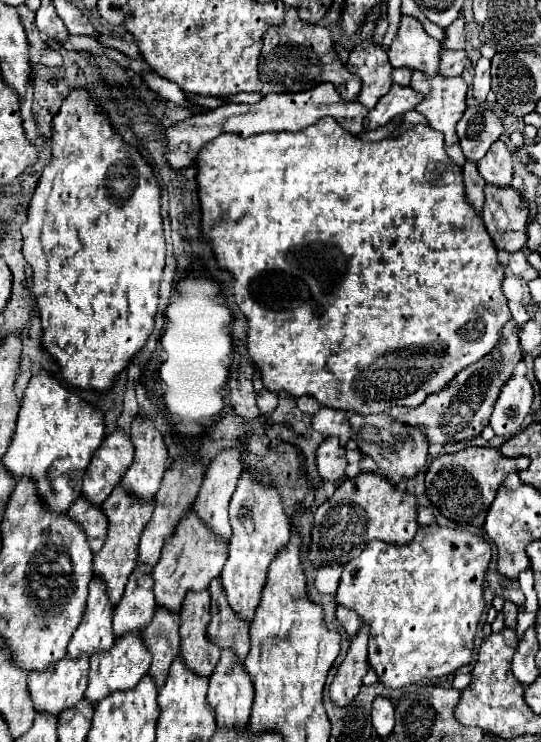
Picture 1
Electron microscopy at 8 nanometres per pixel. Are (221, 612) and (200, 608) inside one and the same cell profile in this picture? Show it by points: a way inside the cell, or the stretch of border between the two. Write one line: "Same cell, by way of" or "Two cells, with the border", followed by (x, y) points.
Two cells, with the border (208, 589), (211, 598), (211, 622), (210, 625), (207, 625), (207, 635), (210, 636), (213, 643), (218, 644), (224, 650)

